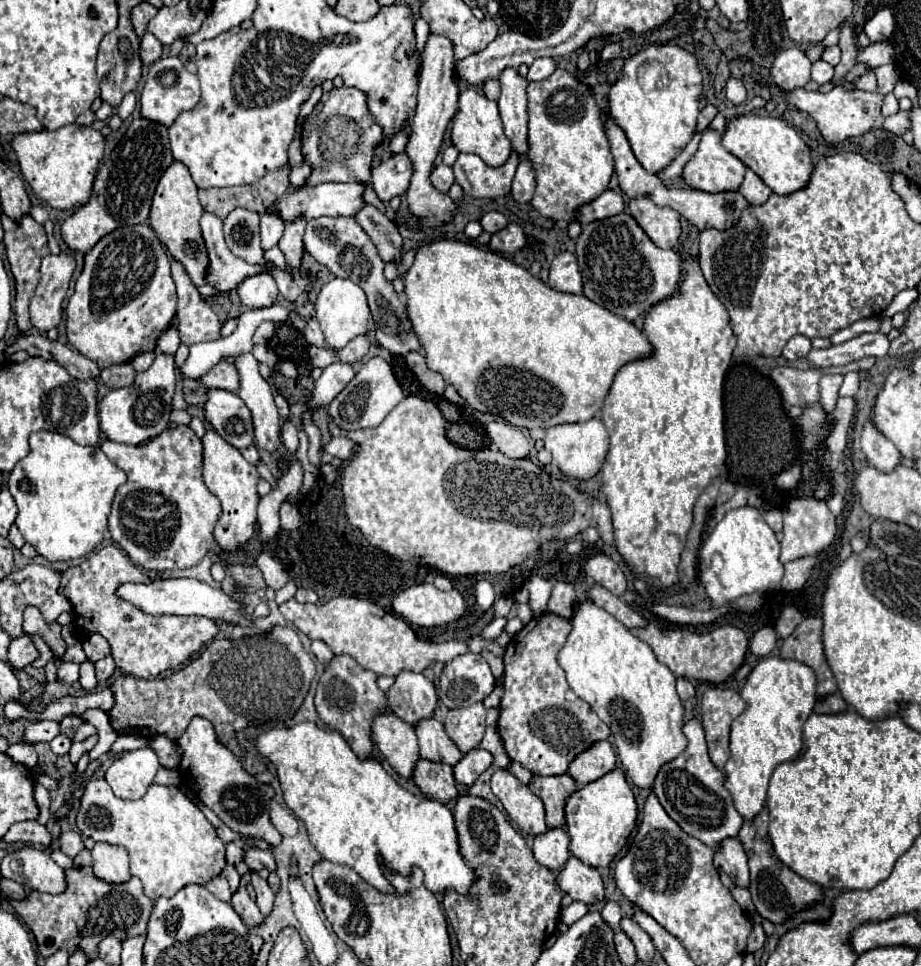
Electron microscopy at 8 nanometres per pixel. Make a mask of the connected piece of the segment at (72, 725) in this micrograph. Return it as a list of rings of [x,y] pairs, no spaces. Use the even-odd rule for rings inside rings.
[[[65,716],[60,722],[60,733],[67,736],[69,740],[73,740],[73,736],[75,736],[77,728],[81,726],[81,722],[83,720],[77,718],[77,716]]]

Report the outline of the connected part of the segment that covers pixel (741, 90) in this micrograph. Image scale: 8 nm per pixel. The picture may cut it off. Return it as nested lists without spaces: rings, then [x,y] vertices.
[[[729,78],[729,80],[727,80],[727,98],[729,98],[733,104],[745,102],[747,90],[745,90],[745,86],[743,86],[741,80],[737,80],[737,78]]]

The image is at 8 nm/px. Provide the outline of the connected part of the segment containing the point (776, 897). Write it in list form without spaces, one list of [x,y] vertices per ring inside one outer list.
[[[761,810],[753,820],[745,820],[743,828],[739,830],[739,840],[749,856],[749,868],[751,868],[751,898],[757,908],[757,912],[771,920],[773,924],[781,924],[787,920],[793,912],[805,910],[809,904],[821,900],[821,888],[815,882],[809,882],[801,876],[797,876],[791,868],[787,868],[777,854],[773,852],[773,844],[767,834],[767,810]]]

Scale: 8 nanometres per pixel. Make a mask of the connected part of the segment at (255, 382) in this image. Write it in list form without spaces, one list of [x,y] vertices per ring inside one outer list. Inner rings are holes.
[[[253,354],[237,356],[235,366],[241,378],[241,388],[237,394],[253,414],[255,446],[267,452],[277,452],[281,446],[281,428],[271,384],[261,378],[259,362],[253,358]]]

